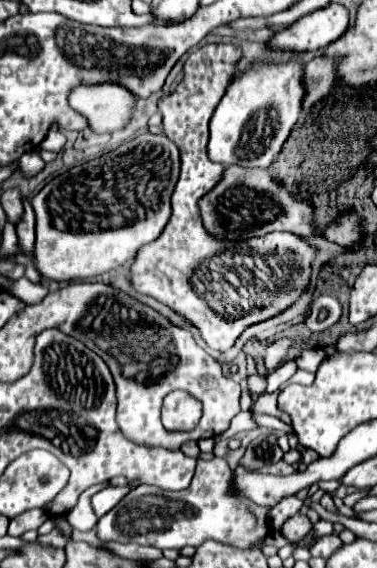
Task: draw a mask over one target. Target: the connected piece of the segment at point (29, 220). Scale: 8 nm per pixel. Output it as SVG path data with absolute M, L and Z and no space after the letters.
M25 201L25 213L17 225L17 237L19 237L19 245L23 253L31 253L33 251L33 243L35 243L35 213L29 201Z

